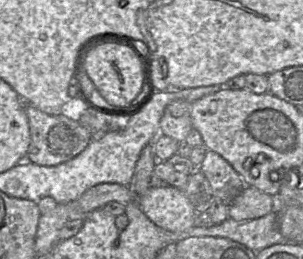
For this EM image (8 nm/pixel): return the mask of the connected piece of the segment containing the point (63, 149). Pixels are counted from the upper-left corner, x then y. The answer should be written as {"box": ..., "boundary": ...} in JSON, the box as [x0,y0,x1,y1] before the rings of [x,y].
{"box":[24,106,92,166],"boundary":[[[34,106],[24,108],[28,117],[31,141],[26,160],[41,166],[56,166],[80,154],[92,141],[91,133],[79,122],[63,115],[47,114]]]}

